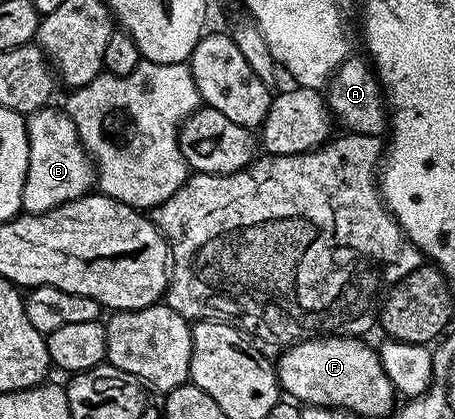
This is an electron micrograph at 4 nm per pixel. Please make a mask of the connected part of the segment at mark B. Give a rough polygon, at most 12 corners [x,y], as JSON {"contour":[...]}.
{"contour":[[67,111],[27,117],[22,209],[87,196],[94,161]]}

